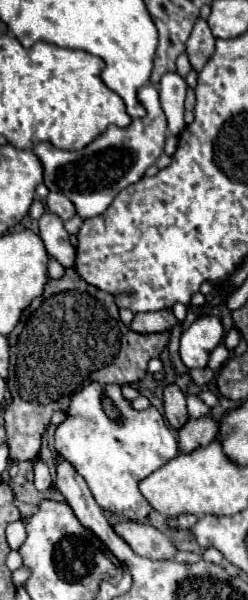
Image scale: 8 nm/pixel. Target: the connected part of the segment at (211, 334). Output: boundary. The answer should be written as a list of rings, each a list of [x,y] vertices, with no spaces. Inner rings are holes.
[[[198,317],[180,337],[178,355],[188,369],[206,367],[212,349],[222,341],[224,327],[218,317]]]

